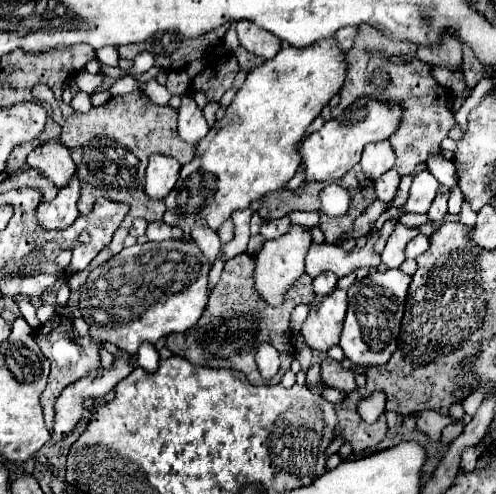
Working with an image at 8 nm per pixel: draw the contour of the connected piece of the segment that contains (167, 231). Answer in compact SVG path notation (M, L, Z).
M156 220L156 222L150 222L148 224L148 228L146 228L146 238L148 240L170 240L170 238L176 238L180 232L178 232L178 228L172 228L172 226L168 226L168 224L164 224L164 222L160 222L160 220Z

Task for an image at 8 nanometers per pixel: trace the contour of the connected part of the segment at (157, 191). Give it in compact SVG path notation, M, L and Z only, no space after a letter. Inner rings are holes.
M152 154L146 168L146 184L144 184L146 196L162 200L176 186L178 176L180 176L180 164L176 158Z

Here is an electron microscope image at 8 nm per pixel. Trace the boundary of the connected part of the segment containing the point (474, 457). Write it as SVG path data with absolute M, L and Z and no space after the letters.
M471 446L465 449L465 451L461 455L461 468L465 472L471 472L476 468L477 461L478 461L478 454L476 453L476 447Z

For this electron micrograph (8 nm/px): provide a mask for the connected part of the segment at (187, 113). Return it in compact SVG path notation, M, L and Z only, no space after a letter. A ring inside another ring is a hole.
M188 92L182 96L182 104L178 108L178 134L184 142L188 144L198 144L198 140L202 140L202 136L206 136L206 132L210 130L210 126L206 124L206 118L202 114L202 110L196 106L194 96Z

